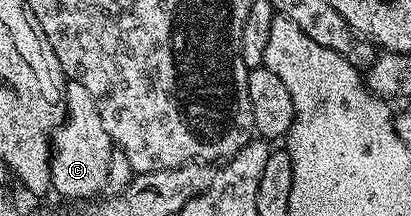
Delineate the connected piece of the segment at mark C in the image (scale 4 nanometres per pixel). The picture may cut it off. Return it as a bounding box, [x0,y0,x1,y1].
[52,82,114,199]

